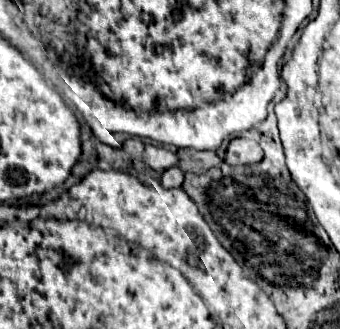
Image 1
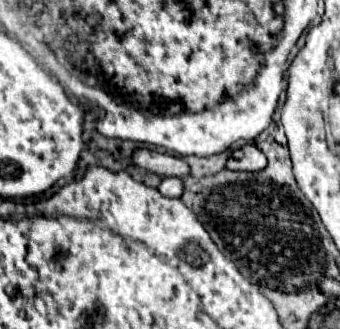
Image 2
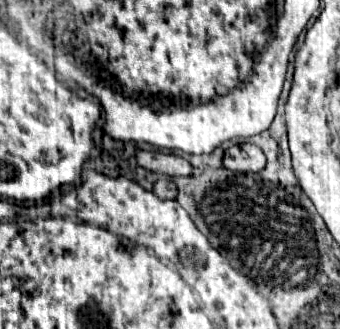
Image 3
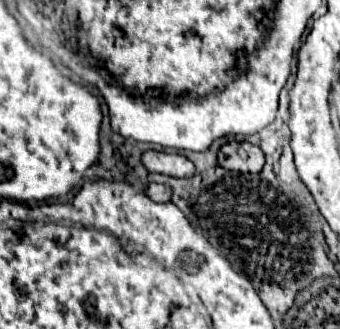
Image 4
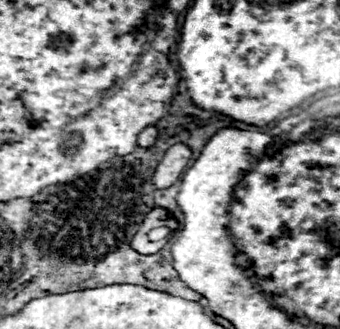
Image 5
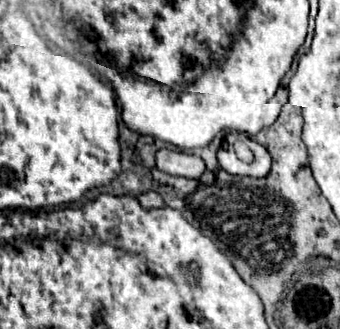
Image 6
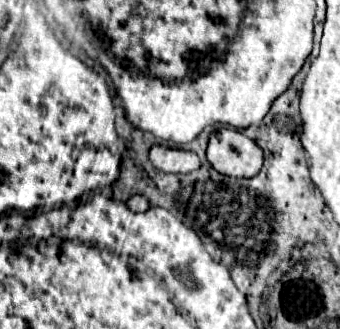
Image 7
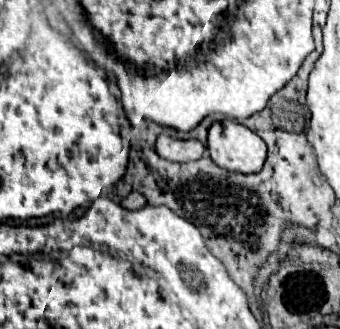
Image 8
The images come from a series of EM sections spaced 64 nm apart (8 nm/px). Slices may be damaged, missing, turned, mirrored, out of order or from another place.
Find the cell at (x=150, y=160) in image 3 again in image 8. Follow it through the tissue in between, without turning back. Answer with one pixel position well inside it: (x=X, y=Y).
(x=169, y=147)

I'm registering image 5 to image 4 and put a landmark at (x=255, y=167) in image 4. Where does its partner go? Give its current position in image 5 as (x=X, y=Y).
(x=137, y=243)

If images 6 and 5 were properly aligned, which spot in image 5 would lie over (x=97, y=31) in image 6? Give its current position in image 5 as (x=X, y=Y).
(x=316, y=149)

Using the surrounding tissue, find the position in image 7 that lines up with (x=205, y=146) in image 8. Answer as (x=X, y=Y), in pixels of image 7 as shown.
(x=202, y=152)

